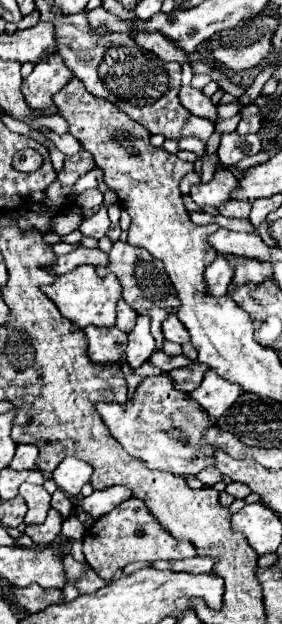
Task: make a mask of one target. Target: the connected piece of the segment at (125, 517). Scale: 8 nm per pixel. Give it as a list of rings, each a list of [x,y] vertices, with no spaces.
[[[138,498],[124,500],[114,508],[108,516],[98,518],[84,534],[84,556],[90,568],[100,576],[110,580],[118,568],[124,568],[130,562],[136,560],[180,560],[180,558],[192,558],[196,556],[194,546],[188,540],[176,540],[170,534],[166,534],[156,520],[150,516],[146,504]]]

